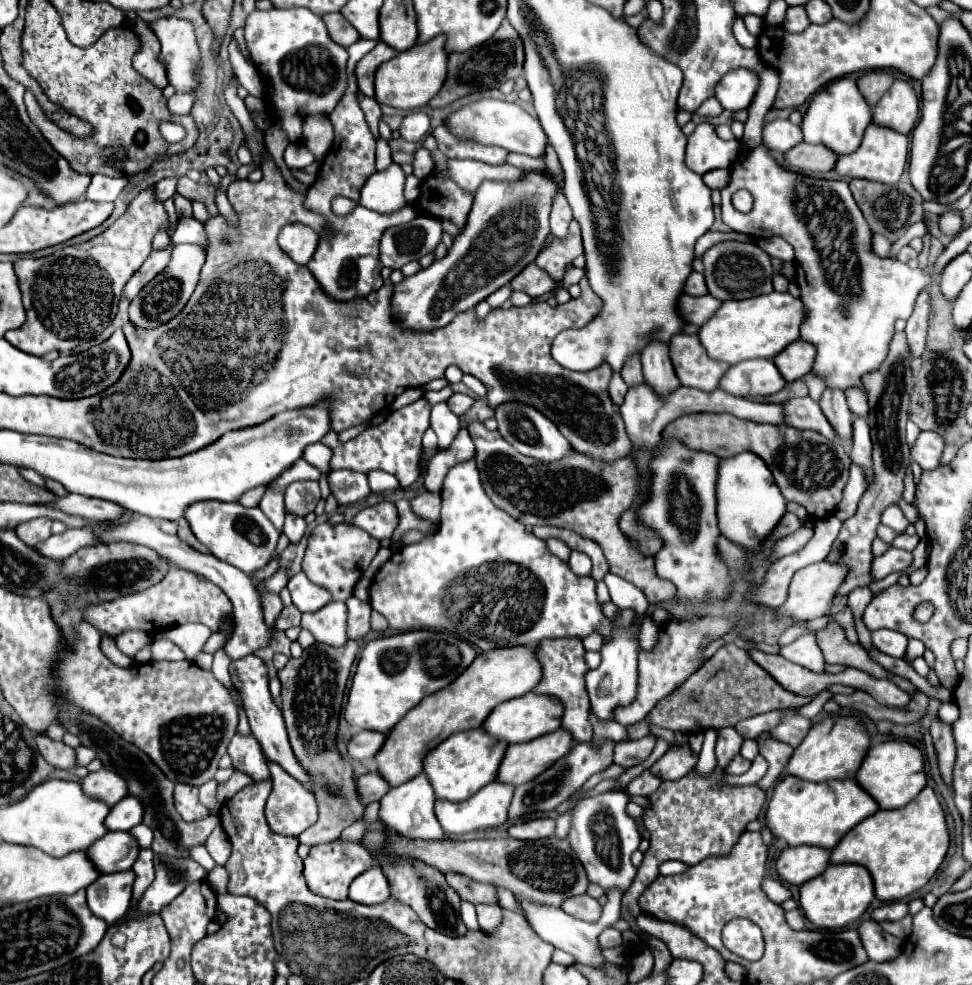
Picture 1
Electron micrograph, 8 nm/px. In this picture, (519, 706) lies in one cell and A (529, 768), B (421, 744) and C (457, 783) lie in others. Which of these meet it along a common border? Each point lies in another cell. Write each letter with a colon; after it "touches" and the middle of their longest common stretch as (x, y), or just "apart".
A: touches (535, 738)
B: touches (505, 701)
C: touches (493, 736)

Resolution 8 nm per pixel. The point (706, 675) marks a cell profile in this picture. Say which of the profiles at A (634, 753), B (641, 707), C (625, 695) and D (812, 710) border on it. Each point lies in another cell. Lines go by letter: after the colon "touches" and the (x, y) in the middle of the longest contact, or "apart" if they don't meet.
A: touches (640, 737)
B: touches (660, 701)
C: apart
D: touches (804, 705)

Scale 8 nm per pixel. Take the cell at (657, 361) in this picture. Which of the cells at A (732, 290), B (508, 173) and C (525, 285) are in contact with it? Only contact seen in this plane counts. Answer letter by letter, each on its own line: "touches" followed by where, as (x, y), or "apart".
A: apart
B: apart
C: apart

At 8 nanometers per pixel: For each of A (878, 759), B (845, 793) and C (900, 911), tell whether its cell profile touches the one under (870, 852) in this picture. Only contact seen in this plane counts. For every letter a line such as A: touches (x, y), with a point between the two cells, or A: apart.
A: touches (906, 805)
B: touches (853, 827)
C: touches (895, 900)

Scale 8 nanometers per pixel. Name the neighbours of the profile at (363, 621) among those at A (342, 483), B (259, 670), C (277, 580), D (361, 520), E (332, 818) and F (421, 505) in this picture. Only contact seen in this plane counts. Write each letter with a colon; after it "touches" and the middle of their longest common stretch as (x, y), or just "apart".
A: apart
B: apart
C: apart
D: apart
E: touches (354, 640)
F: apart

